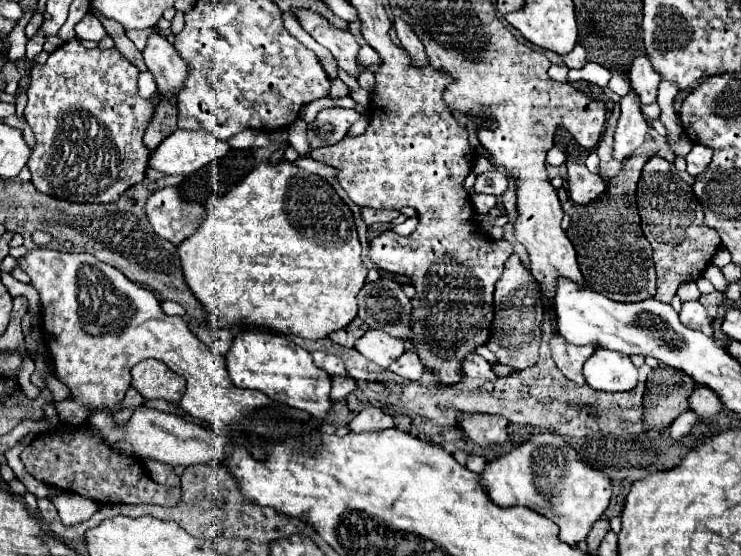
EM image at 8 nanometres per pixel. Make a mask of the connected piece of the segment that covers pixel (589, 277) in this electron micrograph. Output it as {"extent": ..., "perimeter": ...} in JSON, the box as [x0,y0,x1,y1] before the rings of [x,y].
{"extent":[558,155,656,301],"perimeter":[[[648,155],[628,157],[622,163],[620,173],[610,179],[604,195],[590,205],[576,205],[570,201],[564,187],[558,189],[562,209],[572,219],[566,235],[576,249],[584,281],[588,287],[604,293],[614,301],[644,301],[656,293],[652,247],[642,233],[636,209],[636,183],[646,161]]]}

